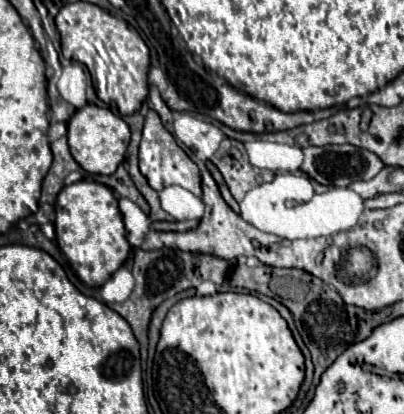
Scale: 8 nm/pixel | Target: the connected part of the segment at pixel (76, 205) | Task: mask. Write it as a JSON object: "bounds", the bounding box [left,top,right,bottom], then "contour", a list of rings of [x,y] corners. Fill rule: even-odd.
{"bounds":[55,180,130,286],"contour":[[[90,180],[64,186],[56,200],[55,219],[56,242],[84,284],[102,286],[126,262],[130,244],[118,210],[118,198],[108,186]]]}

